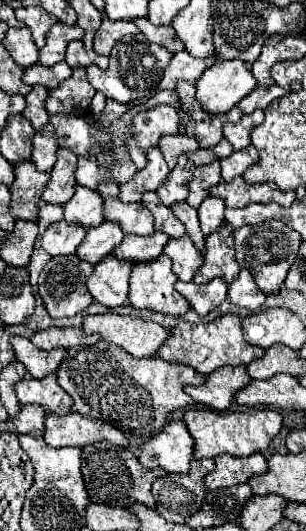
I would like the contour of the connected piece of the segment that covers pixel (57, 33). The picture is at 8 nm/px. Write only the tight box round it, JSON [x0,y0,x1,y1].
[39,22,83,66]

